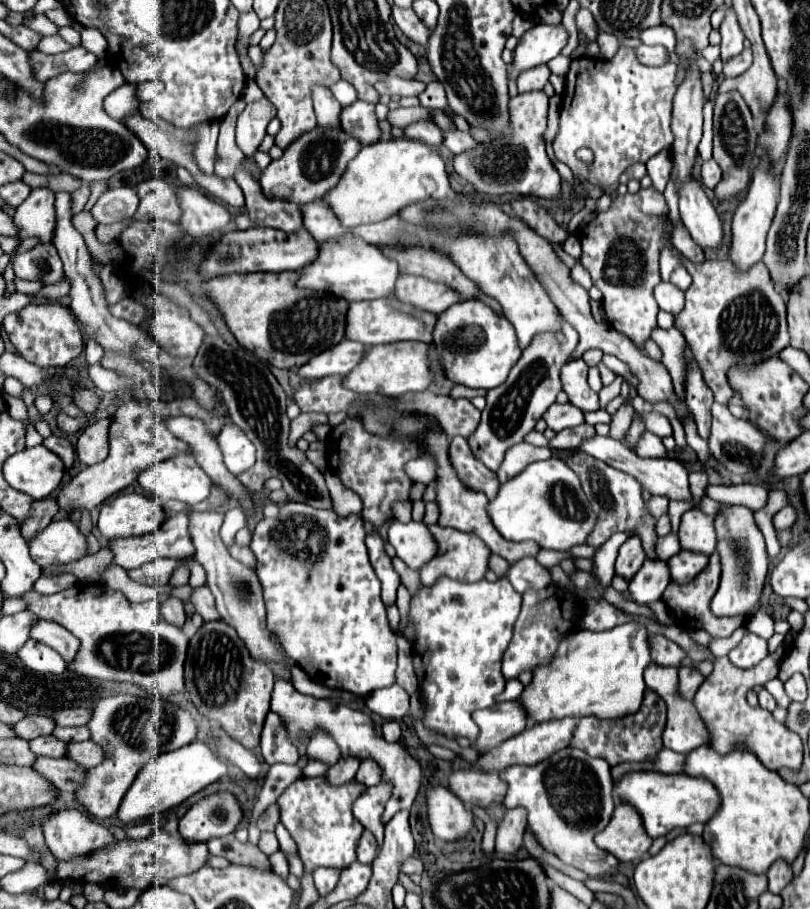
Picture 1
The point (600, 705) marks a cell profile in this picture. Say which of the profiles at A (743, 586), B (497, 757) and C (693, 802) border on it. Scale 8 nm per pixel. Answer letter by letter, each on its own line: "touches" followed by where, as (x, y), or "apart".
A: apart
B: touches (556, 718)
C: apart

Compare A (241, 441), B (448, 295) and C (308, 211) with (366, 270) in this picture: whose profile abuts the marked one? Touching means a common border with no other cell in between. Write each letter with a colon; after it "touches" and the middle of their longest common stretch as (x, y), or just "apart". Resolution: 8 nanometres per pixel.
A: apart
B: touches (395, 284)
C: touches (334, 238)

